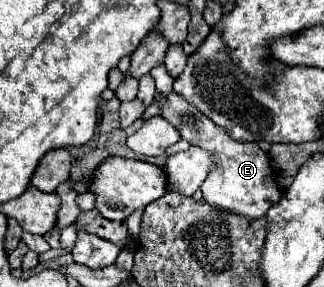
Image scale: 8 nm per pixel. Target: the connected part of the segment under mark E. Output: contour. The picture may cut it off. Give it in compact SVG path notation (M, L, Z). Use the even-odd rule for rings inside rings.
M155 92L155 102L161 108L159 116L169 120L169 124L173 124L179 130L181 138L185 138L193 146L201 146L209 154L213 154L215 166L209 172L209 176L205 178L205 182L201 184L203 198L209 204L215 204L223 210L235 212L249 220L257 220L257 218L265 216L267 210L279 202L281 190L273 182L273 170L269 166L269 158L255 142L233 140L223 128L213 124L207 116L203 116L193 104L189 104L177 92L169 92L169 94Z

